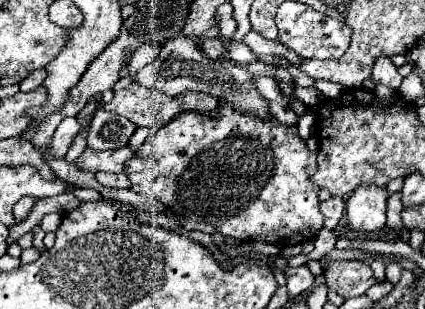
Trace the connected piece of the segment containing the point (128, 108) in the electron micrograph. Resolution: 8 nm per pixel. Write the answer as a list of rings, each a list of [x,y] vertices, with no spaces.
[[[131,83],[129,87],[121,89],[121,91],[115,91],[113,101],[109,101],[109,103],[99,101],[97,107],[103,109],[103,111],[111,111],[111,113],[117,113],[121,117],[127,117],[137,127],[151,127],[153,131],[157,131],[169,119],[177,117],[183,111],[199,111],[199,113],[215,115],[217,107],[219,107],[219,99],[215,99],[213,95],[207,95],[207,93],[191,93],[191,91],[187,91],[183,95],[177,95],[177,97],[169,97],[165,93],[159,93],[153,87],[147,87],[147,85],[141,85],[141,83]]]

